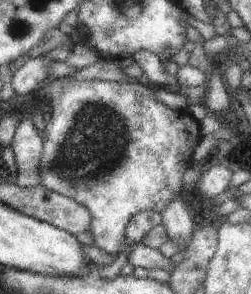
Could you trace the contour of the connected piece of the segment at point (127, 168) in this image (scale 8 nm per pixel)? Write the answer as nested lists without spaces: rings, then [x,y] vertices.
[[[51,78],[33,94],[43,98],[43,105],[51,105],[39,156],[39,182],[43,188],[81,204],[89,212],[93,246],[116,256],[121,244],[126,242],[123,228],[129,218],[138,212],[153,210],[155,204],[167,204],[178,194],[183,172],[193,164],[191,155],[201,138],[200,124],[186,110],[171,110],[155,101],[151,92],[157,88],[140,79],[119,82],[62,82],[62,79]]]

